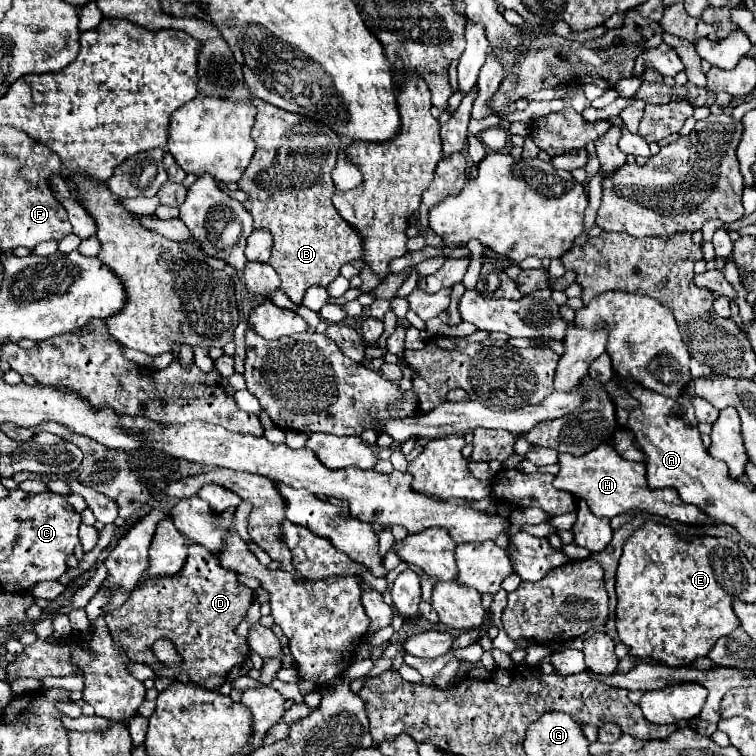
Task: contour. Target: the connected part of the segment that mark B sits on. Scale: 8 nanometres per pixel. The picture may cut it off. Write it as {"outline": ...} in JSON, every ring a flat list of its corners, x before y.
{"outline":[[256,101,254,105,258,109,252,129,256,153,238,181,238,187,248,195,242,205,252,215,254,229,272,233,274,247,268,263,282,279,280,289,292,303,300,305,308,287,328,287,344,263,362,259,360,235,354,233,332,205,336,187,330,175,338,161,340,139,324,123,310,117,276,109,266,101]]}

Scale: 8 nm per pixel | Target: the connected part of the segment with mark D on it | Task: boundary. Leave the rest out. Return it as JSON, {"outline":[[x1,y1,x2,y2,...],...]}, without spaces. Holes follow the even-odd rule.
{"outline":[[190,545,188,561,180,573,144,579,130,593,126,603,114,611,108,611,104,619,116,649,120,649,128,659,148,663,158,675,178,677,178,681,216,691,222,683,210,683,210,679,226,679,226,673,234,665,248,659,248,643,246,639,236,637,234,629,244,619,252,597,252,589,244,587,234,571,224,569,220,561,202,545],[156,639,168,639,174,643,182,657,180,667,170,669,156,659,152,651]]}

